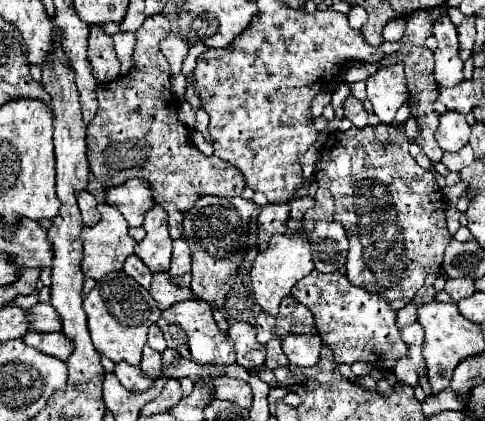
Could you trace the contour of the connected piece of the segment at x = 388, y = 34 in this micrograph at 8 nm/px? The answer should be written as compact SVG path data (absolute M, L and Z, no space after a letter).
M389 21L383 29L383 39L385 41L399 41L403 37L403 31L405 31L405 21Z

